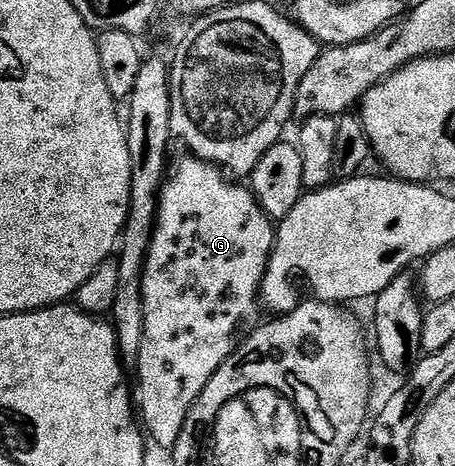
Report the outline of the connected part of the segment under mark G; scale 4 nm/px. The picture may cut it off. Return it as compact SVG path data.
M184 154L184 157L175 164L176 161L171 165L165 182L160 187L160 195L156 205L156 229L152 232L152 241L144 259L144 273L140 279L142 306L144 307L144 337L142 338L140 357L136 359L134 365L136 376L140 379L140 385L135 385L134 388L134 400L138 405L138 416L142 421L143 431L151 443L153 440L158 447L164 448L164 450L171 450L178 442L178 434L182 430L198 394L202 394L202 390L206 390L206 382L210 382L210 378L214 378L218 366L222 366L222 362L226 362L226 358L230 358L232 353L236 351L238 347L236 335L239 334L240 327L247 320L255 318L256 304L258 308L261 303L260 287L264 281L264 275L268 269L268 259L276 241L276 228L273 220L260 208L260 204L251 191L245 185L244 188L240 185L243 183L233 182L215 164L207 164L206 161L199 160L191 154Z

